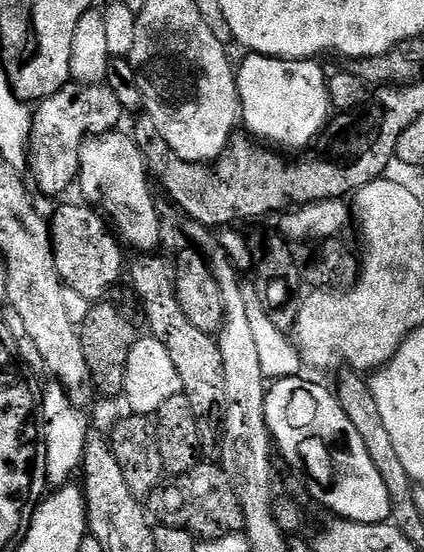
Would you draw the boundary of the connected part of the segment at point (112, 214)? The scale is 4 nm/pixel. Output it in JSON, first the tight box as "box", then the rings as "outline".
{"box":[76,133,162,252],"outline":[[[122,133],[99,134],[83,142],[76,186],[87,198],[83,199],[101,211],[112,226],[114,221],[117,237],[122,237],[134,252],[154,252],[162,242],[162,222],[158,219],[158,206],[150,191],[151,179],[140,148],[129,133]]]}

